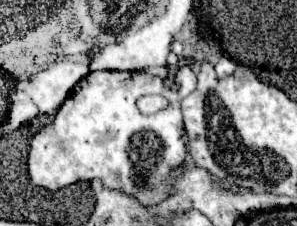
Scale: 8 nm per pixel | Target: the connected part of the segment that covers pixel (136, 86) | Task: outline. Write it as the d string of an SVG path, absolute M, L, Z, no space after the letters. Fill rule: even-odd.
M188 65L180 67L180 69L176 71L176 85L178 85L176 89L168 89L160 77L154 77L154 75L148 75L148 73L140 73L140 71L92 71L92 73L88 73L84 79L80 79L80 81L76 83L76 87L74 87L72 93L68 95L68 99L66 99L66 101L62 103L62 107L58 109L54 121L52 121L50 125L46 125L44 129L40 129L40 131L32 137L32 141L30 141L30 151L28 151L28 175L30 175L30 179L32 179L36 185L46 187L46 189L50 189L50 191L58 191L58 189L68 187L68 185L72 185L72 183L76 183L76 181L100 179L104 187L108 187L108 189L118 189L118 191L122 191L122 193L126 193L126 195L130 195L130 197L136 197L136 199L140 201L140 205L144 205L144 207L158 205L160 201L164 201L164 199L170 195L170 191L172 191L172 175L184 165L184 159L186 159L186 137L184 137L186 131L184 131L184 123L182 123L182 113L180 113L180 101L182 101L188 93L192 93L192 91L196 89L196 73L194 73ZM146 93L164 95L164 97L170 101L170 107L164 109L164 111L158 111L158 113L154 113L154 115L142 115L140 109L136 107L136 99L142 97L142 95L146 95ZM120 129L122 129L124 133L134 133L134 137L120 137Z

